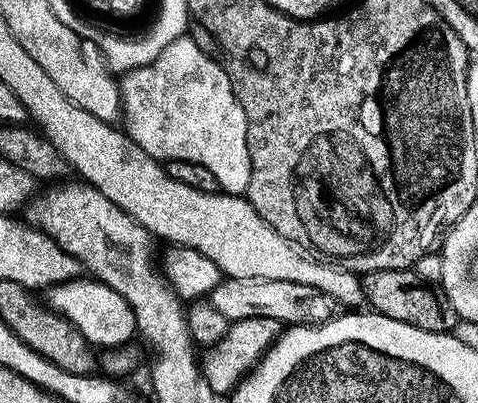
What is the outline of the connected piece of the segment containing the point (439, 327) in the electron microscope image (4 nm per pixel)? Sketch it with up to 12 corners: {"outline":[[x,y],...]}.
{"outline":[[412,268],[361,275],[375,314],[449,334],[448,296]]}

